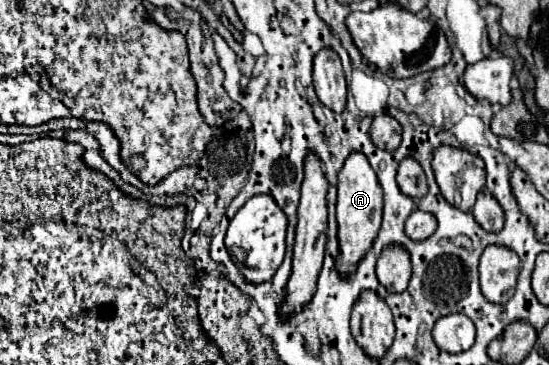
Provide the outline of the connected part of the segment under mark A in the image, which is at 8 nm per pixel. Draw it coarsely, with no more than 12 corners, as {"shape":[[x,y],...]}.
{"shape":[[367,157],[339,171],[341,275],[371,249],[383,193]]}

